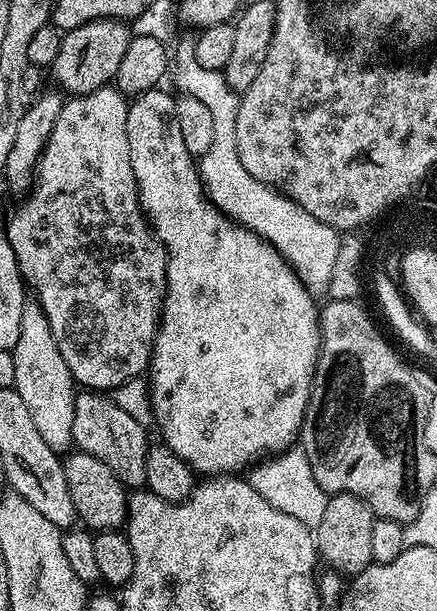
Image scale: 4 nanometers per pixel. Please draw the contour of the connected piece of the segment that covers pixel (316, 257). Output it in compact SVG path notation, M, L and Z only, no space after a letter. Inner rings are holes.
M225 87L223 91L203 93L202 96L214 118L214 142L210 142L210 150L206 150L206 154L198 160L204 191L224 215L274 245L310 292L320 294L327 291L338 258L341 235L326 222L318 222L314 214L302 210L298 202L285 196L280 189L272 188L266 182L258 182L254 174L246 171L246 166L242 166L242 158L238 158L236 141L240 96L233 88Z

